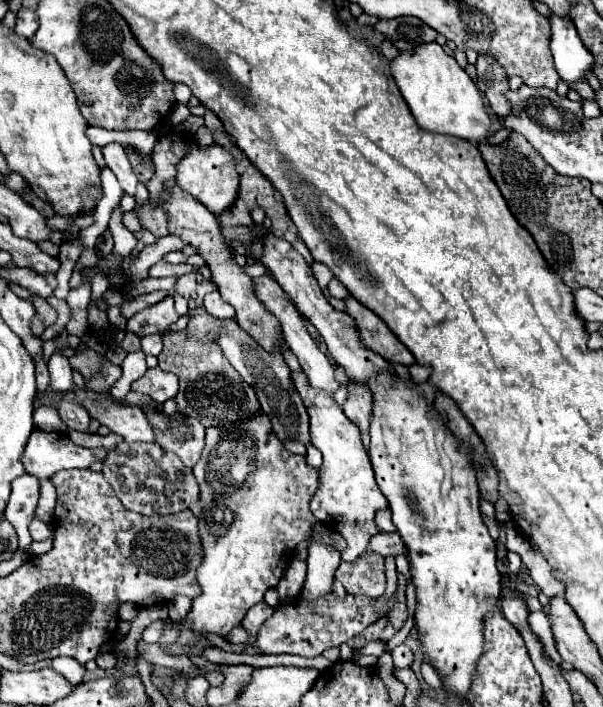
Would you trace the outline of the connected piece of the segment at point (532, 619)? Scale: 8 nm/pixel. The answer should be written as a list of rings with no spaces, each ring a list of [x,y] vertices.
[[[543,609],[531,612],[528,622],[533,632],[535,632],[535,634],[539,636],[541,642],[543,642],[545,651],[549,654],[550,658],[558,664],[561,664],[563,660],[555,648],[551,624]]]

